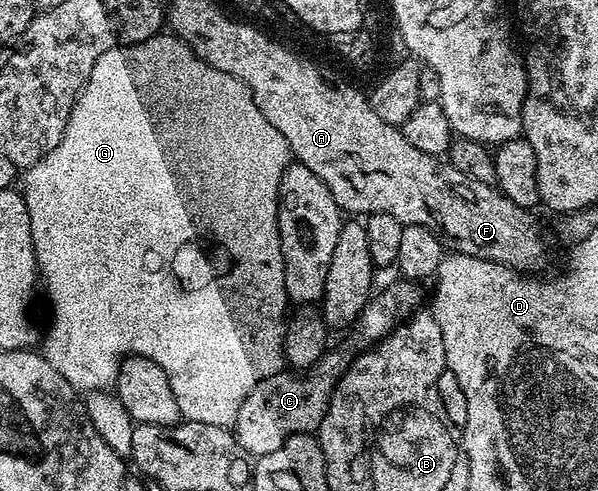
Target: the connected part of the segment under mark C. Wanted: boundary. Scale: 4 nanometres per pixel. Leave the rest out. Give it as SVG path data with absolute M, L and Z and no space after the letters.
M328 350L312 368L302 374L295 370L280 370L269 378L257 382L253 390L241 402L233 431L237 442L253 458L273 454L290 436L314 433L321 426L327 408L331 404L331 395L335 393L340 378L347 370L349 356L343 352Z

